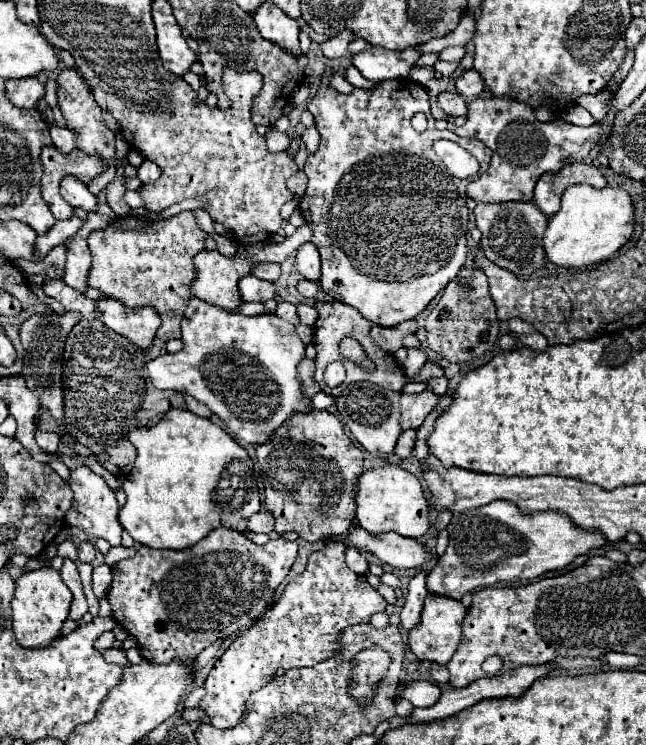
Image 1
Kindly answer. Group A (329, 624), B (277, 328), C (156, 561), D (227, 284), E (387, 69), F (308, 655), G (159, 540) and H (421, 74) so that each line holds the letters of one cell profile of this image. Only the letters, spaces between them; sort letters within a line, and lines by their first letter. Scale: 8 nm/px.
A F
B
C
D
E
G
H

